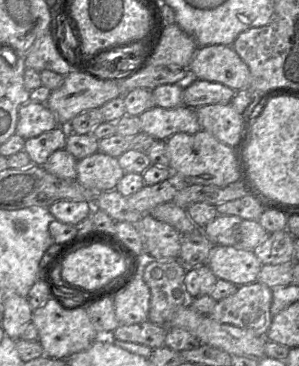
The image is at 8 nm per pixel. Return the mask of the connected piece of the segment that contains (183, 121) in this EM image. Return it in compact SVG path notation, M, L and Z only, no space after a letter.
M184 104L175 108L155 106L139 115L141 132L167 140L175 133L195 134L201 129L196 110Z

